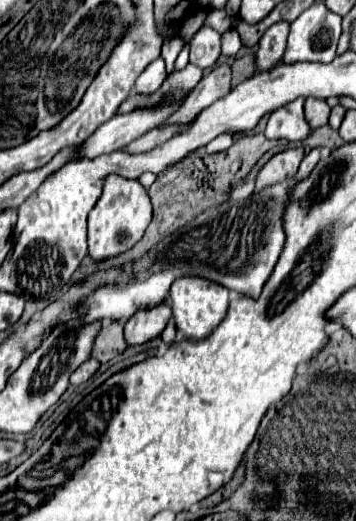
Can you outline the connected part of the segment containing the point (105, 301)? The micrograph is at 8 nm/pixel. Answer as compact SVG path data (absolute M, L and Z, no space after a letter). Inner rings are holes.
M313 149L305 159L301 161L299 171L281 183L269 185L245 201L225 201L219 205L213 205L197 215L197 219L189 221L175 233L167 235L163 241L157 243L151 251L147 251L143 257L133 261L129 267L125 267L119 275L109 279L105 285L95 289L91 295L83 297L79 307L71 313L63 313L51 327L45 329L41 337L37 337L31 345L25 345L25 353L33 353L57 325L67 325L67 321L79 319L81 325L95 323L95 321L127 321L141 309L153 309L161 305L167 299L167 293L175 279L181 277L203 277L215 283L221 283L223 287L235 291L237 295L253 297L257 299L263 291L265 281L273 273L273 267L283 251L285 245L285 231L283 231L283 215L285 207L289 203L289 193L293 187L307 179L313 167L319 163L319 149Z

